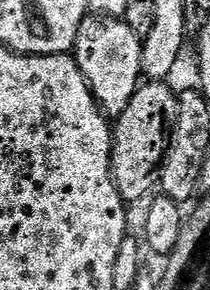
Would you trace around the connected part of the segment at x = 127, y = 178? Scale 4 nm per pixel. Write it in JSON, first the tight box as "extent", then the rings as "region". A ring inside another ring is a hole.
{"extent":[112,82,178,202],"region":[[[168,82],[141,83],[134,98],[130,98],[130,106],[115,117],[112,130],[112,180],[126,202],[140,200],[143,196],[151,197],[157,191],[172,141],[172,130],[178,122],[178,95],[172,92],[170,85]]]}

